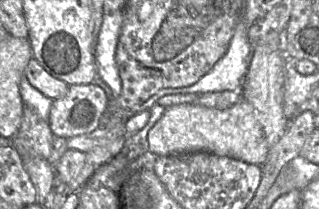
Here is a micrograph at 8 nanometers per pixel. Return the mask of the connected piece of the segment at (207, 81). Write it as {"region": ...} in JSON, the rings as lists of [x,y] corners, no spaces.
{"region":[[[240,21],[236,27],[235,33],[231,39],[230,45],[226,51],[226,53],[220,58],[212,67],[212,69],[203,77],[201,77],[197,82],[190,86],[179,87],[179,88],[163,88],[159,90],[156,94],[158,95],[158,99],[171,94],[202,94],[208,92],[216,92],[216,91],[239,91],[241,89],[242,95],[242,84],[244,78],[248,72],[250,63],[252,59],[252,48],[248,40],[246,25],[243,21]]]}

